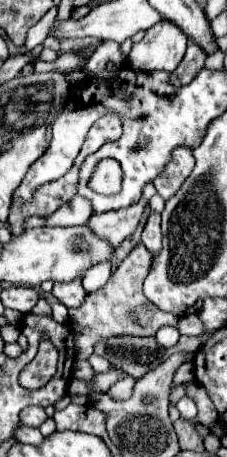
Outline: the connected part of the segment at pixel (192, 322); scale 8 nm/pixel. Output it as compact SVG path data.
M197 314L183 316L183 318L179 320L177 330L179 330L181 334L189 334L189 336L201 336L201 334L203 334L203 322L197 318Z

